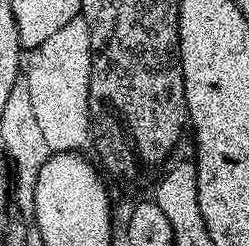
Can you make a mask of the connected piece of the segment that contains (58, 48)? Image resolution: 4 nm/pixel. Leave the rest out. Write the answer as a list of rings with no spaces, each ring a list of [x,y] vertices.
[[[77,18],[66,22],[66,26],[62,26],[62,30],[56,31],[52,37],[46,38],[46,42],[42,42],[37,48],[31,49],[29,58],[26,60],[26,81],[30,90],[31,105],[34,106],[34,115],[38,118],[39,129],[43,131],[43,137],[51,153],[53,152],[76,152],[84,143],[90,140],[90,121],[88,118],[88,99],[90,98],[90,66],[92,65],[92,51],[90,50],[90,30],[86,26],[83,18]]]

